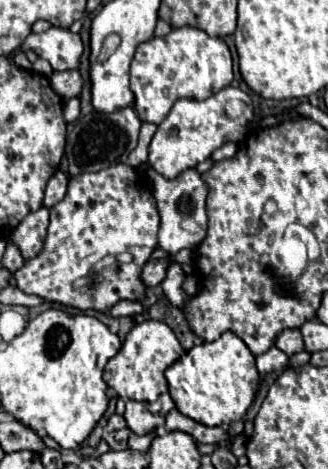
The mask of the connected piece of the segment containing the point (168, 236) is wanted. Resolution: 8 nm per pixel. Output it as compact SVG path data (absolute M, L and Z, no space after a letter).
M147 170L147 182L151 188L151 194L157 202L157 210L161 216L159 226L159 246L169 252L171 256L177 254L183 248L195 248L207 232L207 214L205 214L205 198L209 188L201 180L201 174L197 170L185 170L173 180L163 178L155 170Z

